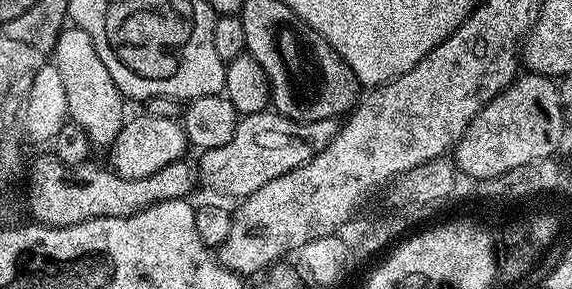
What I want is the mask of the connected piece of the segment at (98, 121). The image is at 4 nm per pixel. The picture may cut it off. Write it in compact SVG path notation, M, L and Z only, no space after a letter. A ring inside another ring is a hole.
M64 27L57 38L53 62L61 73L61 82L65 85L68 117L79 124L81 130L85 130L85 134L89 134L92 145L114 144L117 134L125 123L125 115L123 116L125 97L117 90L109 70L105 70L105 62L101 62L101 54L97 54L93 38L89 38L89 34L85 34L85 30L80 28Z

